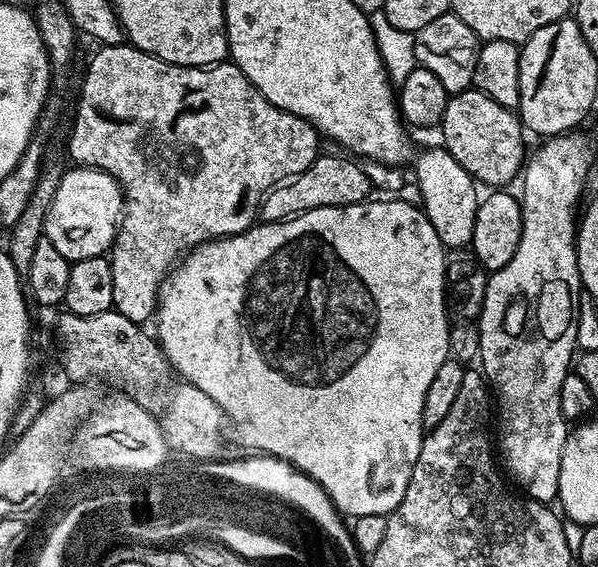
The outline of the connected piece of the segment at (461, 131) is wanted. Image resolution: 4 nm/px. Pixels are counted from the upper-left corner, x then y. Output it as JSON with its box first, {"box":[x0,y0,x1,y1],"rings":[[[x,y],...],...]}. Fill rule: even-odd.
{"box":[439,87,527,187],"rings":[[[472,87],[452,94],[447,111],[443,111],[439,132],[445,140],[442,141],[444,149],[482,186],[505,187],[508,181],[518,180],[527,160],[526,134],[520,116],[514,110],[495,103],[491,95]]]}

